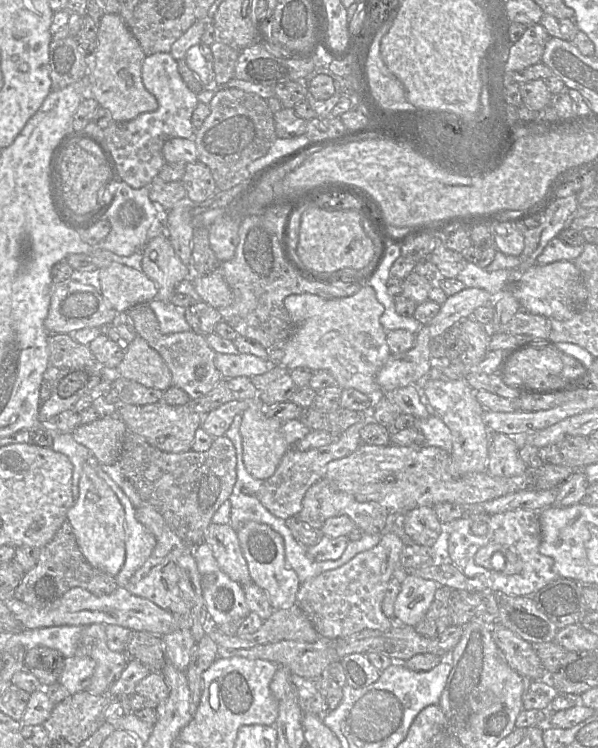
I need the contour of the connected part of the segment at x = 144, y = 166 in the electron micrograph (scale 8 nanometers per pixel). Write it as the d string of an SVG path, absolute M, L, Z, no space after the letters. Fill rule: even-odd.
M159 52L148 55L142 62L142 81L148 92L150 92L158 102L158 108L154 112L143 113L135 119L127 122L112 122L104 130L105 144L114 159L121 180L134 189L150 186L153 179L158 176L161 168L166 163L163 157L163 145L172 138L193 139L195 129L191 122L192 113L198 102L197 94L193 93L185 84L178 72L177 61L167 52Z

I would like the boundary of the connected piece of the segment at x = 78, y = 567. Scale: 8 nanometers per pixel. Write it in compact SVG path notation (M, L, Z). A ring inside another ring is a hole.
M66 520L55 534L54 538L40 549L40 557L34 568L27 571L14 597L30 606L47 607L72 588L83 588L94 595L102 596L114 592L118 588L115 577L93 567L83 556L76 540L72 540L73 529Z

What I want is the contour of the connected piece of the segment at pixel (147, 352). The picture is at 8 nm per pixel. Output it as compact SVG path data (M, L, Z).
M139 335L128 344L115 375L163 392L172 386L167 365L159 353Z

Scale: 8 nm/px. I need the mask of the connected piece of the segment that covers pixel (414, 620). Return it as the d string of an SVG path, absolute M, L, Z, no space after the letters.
M413 574L404 575L394 603L395 622L414 627L426 614L437 587L435 581Z

